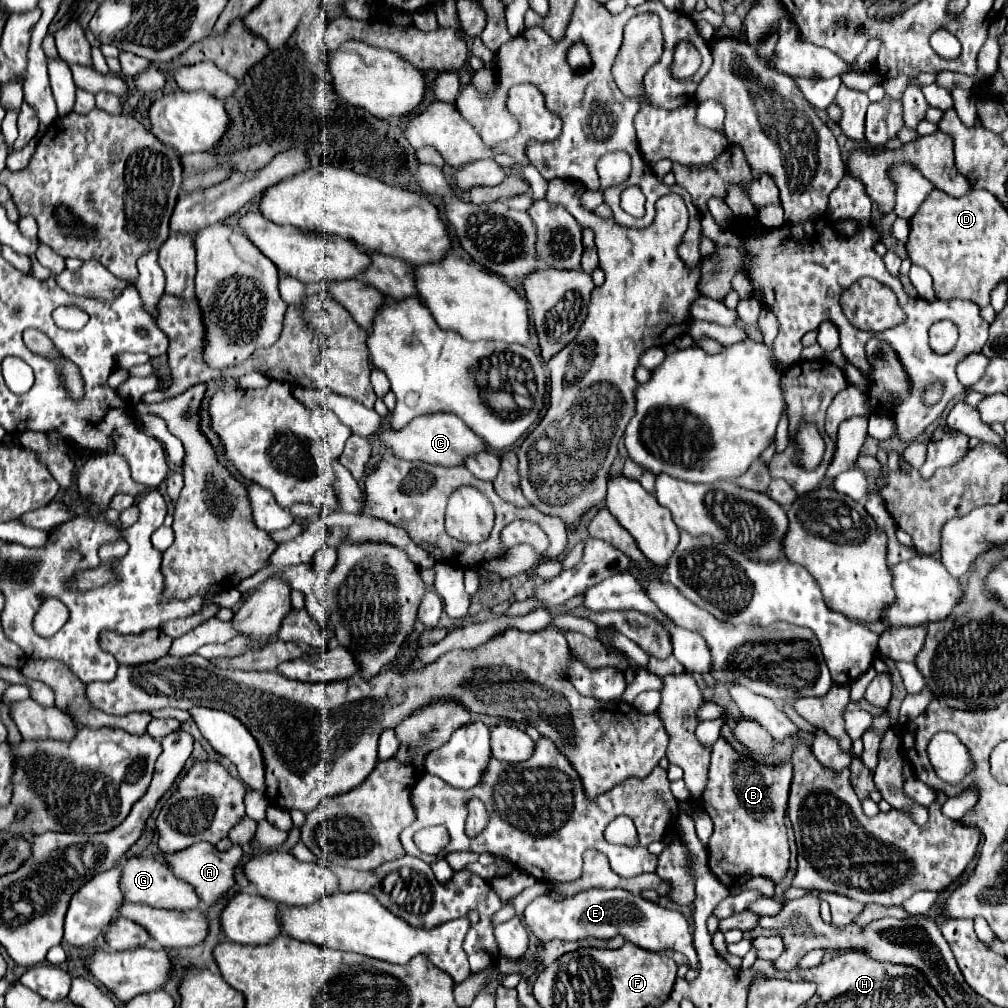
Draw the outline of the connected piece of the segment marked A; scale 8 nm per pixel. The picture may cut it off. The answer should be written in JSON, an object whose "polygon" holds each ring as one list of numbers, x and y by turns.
{"polygon":[[197,842,189,848,185,848,183,852,173,852,171,856,163,854,163,858,167,860,171,872,175,876,179,876,181,880,185,880,187,884,191,884,197,892,197,896,207,904,211,906,213,902,221,900,223,894,233,886,233,868,239,866,241,862,241,850,237,850,237,846,221,852,217,850,213,844,207,844,207,842]]}

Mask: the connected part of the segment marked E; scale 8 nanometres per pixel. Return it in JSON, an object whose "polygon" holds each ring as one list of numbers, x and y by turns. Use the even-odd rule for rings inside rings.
{"polygon":[[589,888,567,900,553,900,549,894,543,894,543,896,537,896,525,908,523,920,525,920,525,926,537,936,541,944,555,938,579,940,579,938,593,936,593,938,609,940,615,936,623,936,627,942,641,946,649,952,658,953,669,948,678,951,687,957,691,968,698,968,699,961,693,946,693,936,689,934,689,922,683,918,683,914,677,910,667,910,623,888,613,888,613,890],[653,918,657,918,655,924,653,924]]}

